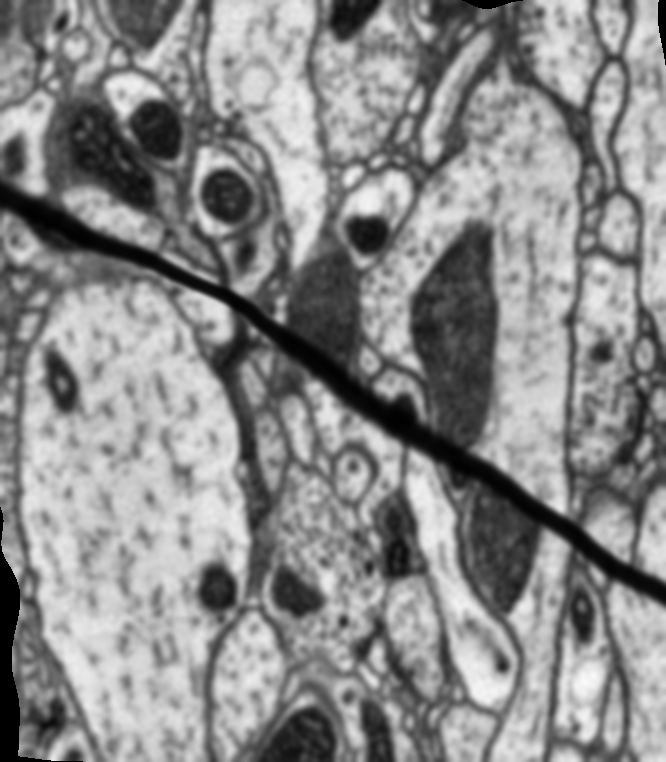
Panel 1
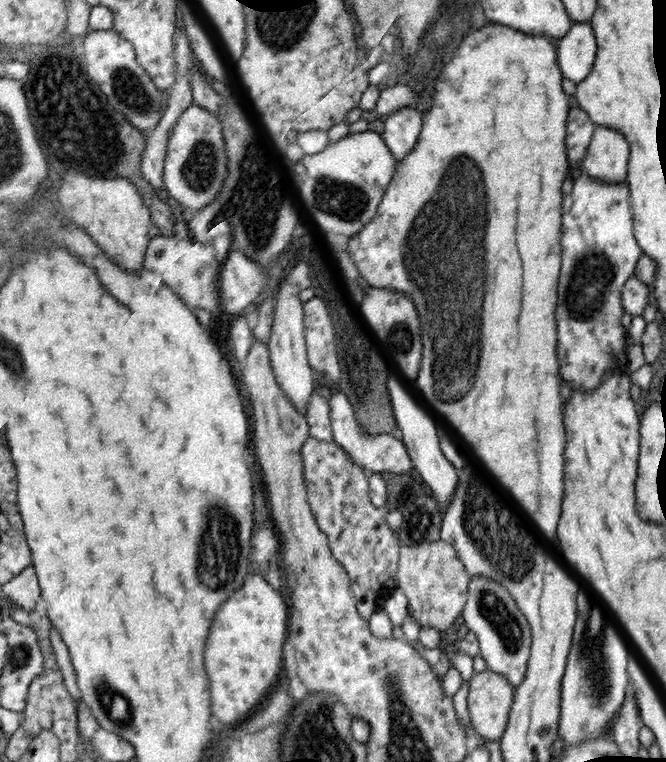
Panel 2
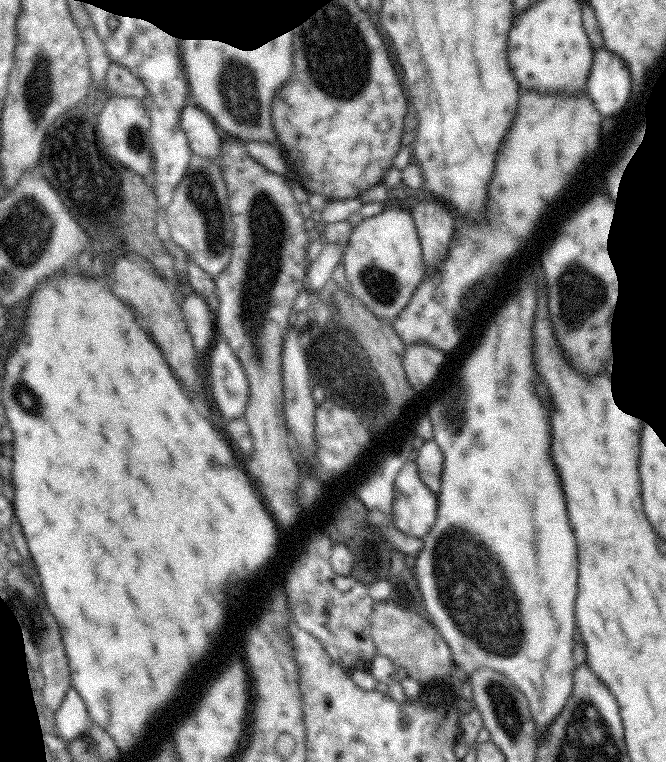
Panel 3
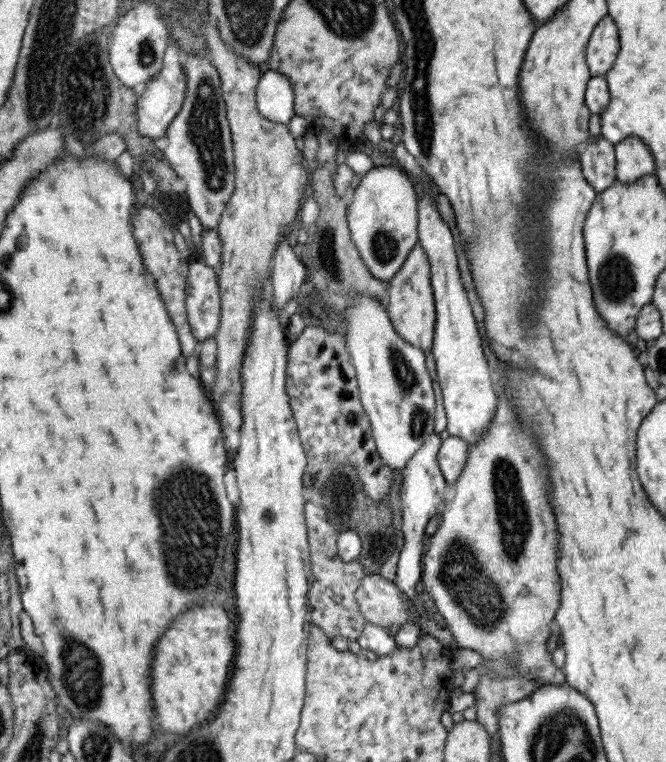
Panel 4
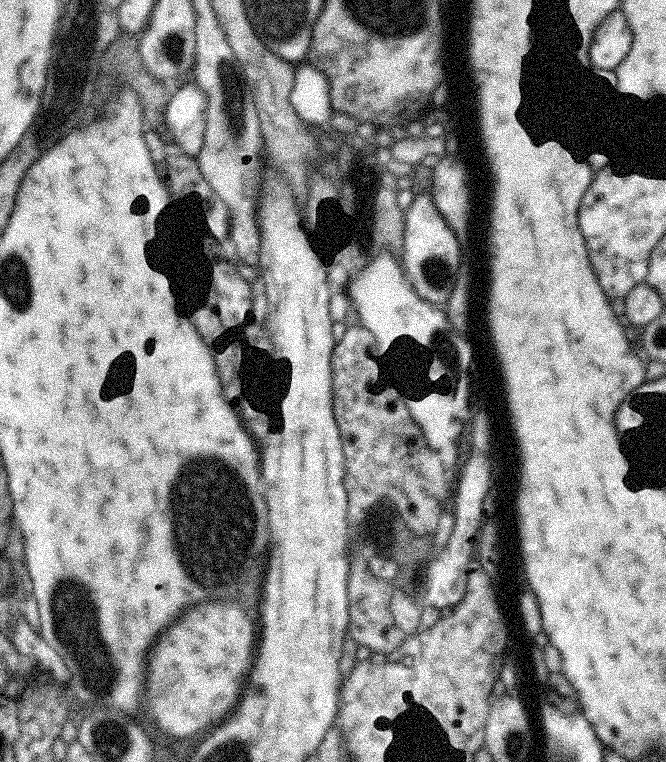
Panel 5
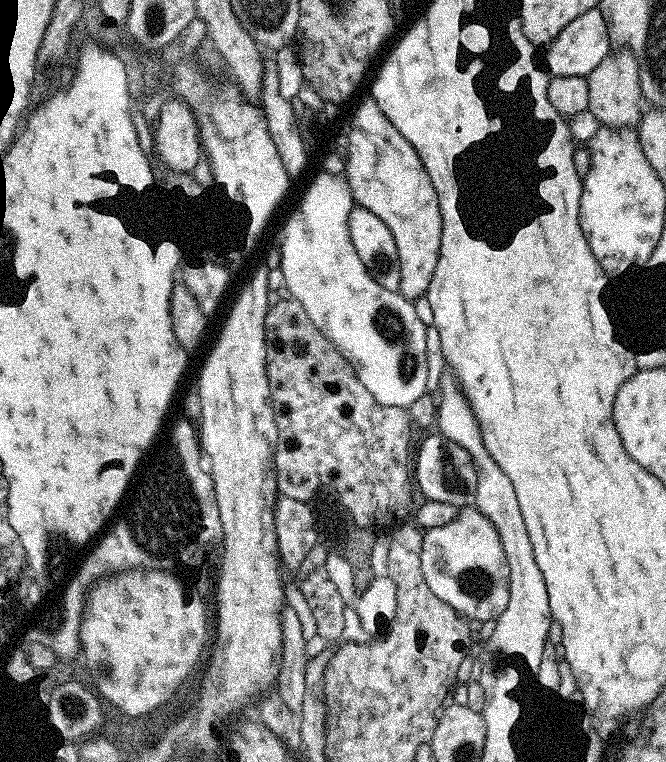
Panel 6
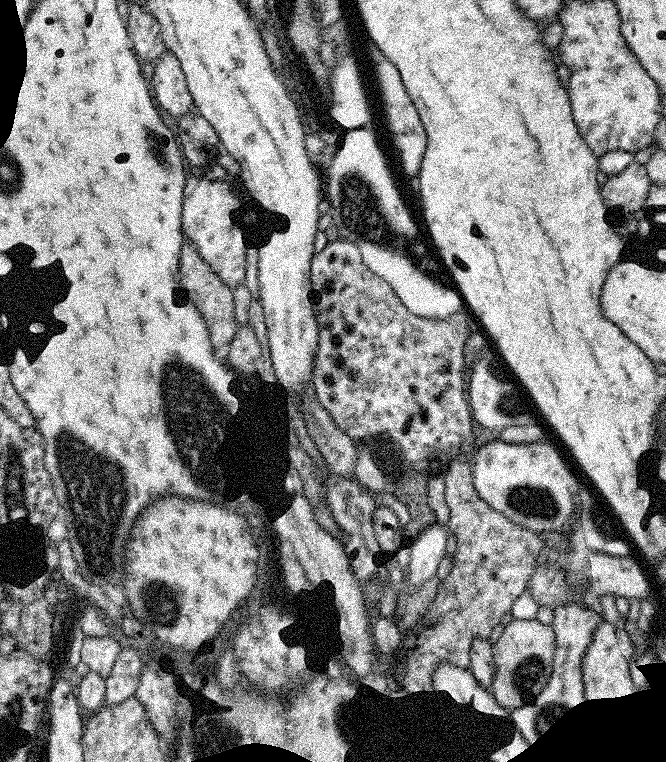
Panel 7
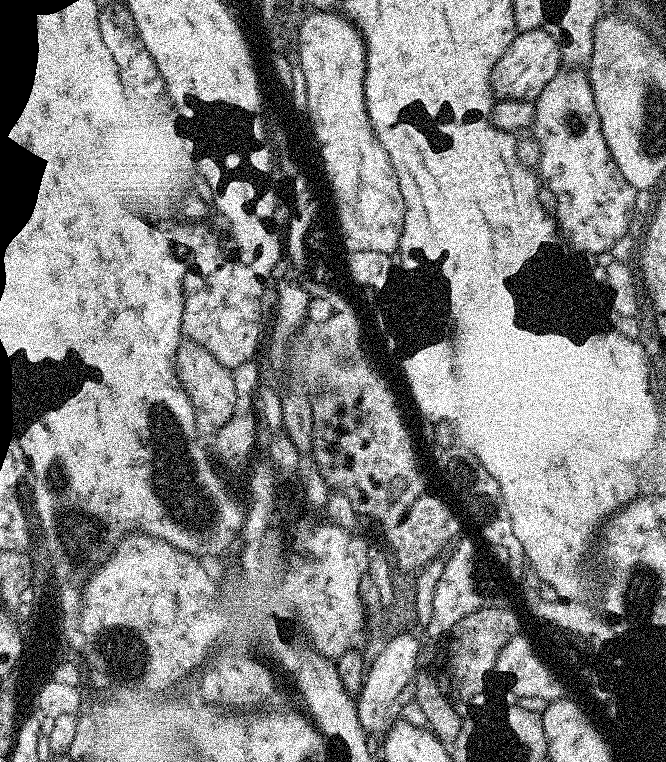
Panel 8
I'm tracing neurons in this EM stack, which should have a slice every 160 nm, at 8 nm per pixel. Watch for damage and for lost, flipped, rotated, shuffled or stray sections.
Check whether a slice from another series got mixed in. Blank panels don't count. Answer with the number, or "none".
none

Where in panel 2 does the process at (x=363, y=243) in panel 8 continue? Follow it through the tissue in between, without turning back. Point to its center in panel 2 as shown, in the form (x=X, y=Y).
(x=392, y=317)

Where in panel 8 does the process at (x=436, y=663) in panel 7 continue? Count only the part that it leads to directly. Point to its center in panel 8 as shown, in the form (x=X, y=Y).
(x=466, y=661)

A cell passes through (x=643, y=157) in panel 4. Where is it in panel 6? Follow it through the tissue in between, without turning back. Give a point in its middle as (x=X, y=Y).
(x=613, y=88)

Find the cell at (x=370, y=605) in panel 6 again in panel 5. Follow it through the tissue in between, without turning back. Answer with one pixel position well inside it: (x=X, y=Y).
(x=449, y=582)

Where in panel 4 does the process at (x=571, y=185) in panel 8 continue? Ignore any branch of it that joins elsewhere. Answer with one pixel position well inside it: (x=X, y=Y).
(x=627, y=233)

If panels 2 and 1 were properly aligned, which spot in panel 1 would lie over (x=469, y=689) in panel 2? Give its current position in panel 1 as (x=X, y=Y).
(x=451, y=726)

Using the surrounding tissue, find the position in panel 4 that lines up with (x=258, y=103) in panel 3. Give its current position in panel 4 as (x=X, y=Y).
(x=269, y=43)

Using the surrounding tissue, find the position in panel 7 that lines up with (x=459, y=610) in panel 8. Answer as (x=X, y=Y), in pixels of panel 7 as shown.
(x=472, y=527)

